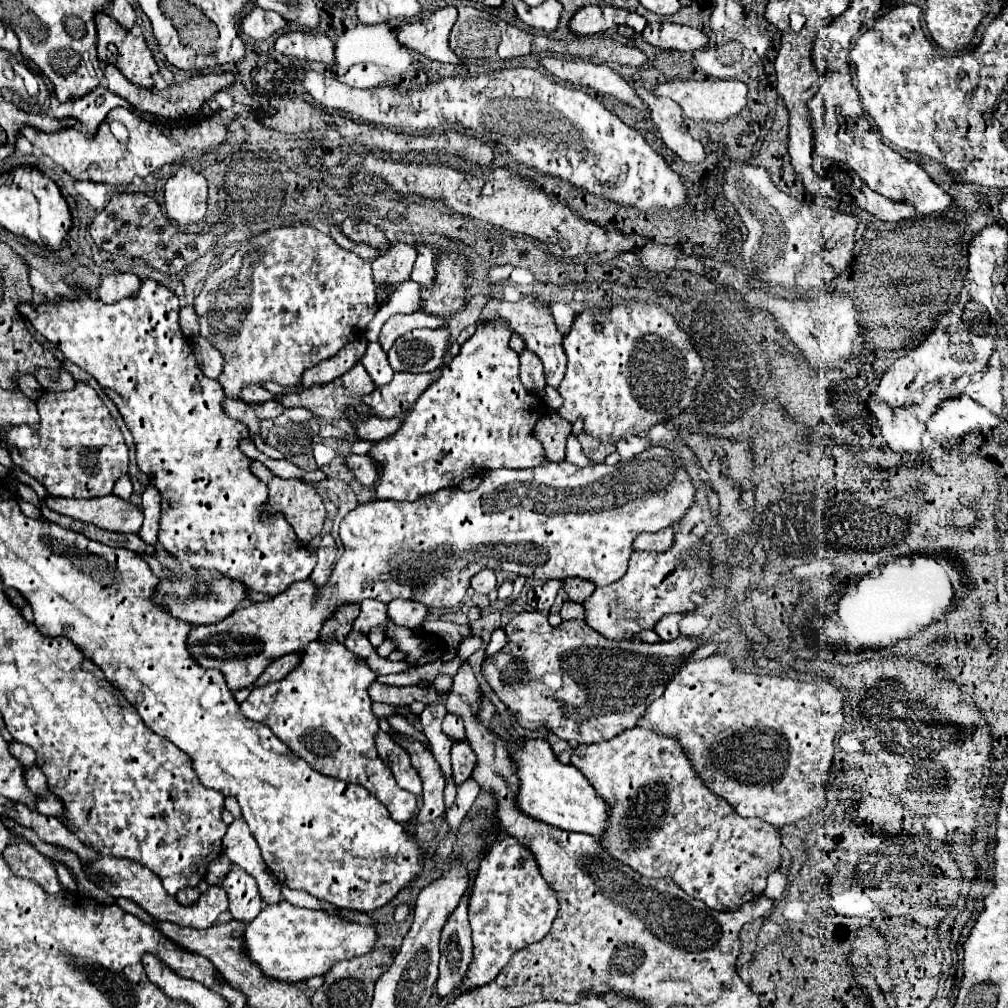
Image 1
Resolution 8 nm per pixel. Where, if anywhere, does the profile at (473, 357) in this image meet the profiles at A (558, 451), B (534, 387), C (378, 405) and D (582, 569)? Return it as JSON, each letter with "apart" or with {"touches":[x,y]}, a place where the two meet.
{"A":{"touches":[538,439]},"B":{"touches":[522,383]},"C":{"touches":[420,396]},"D":{"touches":[416,500]}}

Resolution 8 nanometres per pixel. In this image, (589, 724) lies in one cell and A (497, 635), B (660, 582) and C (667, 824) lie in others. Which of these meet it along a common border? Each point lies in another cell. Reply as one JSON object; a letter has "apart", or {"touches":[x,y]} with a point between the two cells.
{"A":{"touches":[503,647]},"B":{"touches":[613,639]},"C":{"touches":[611,737]}}

